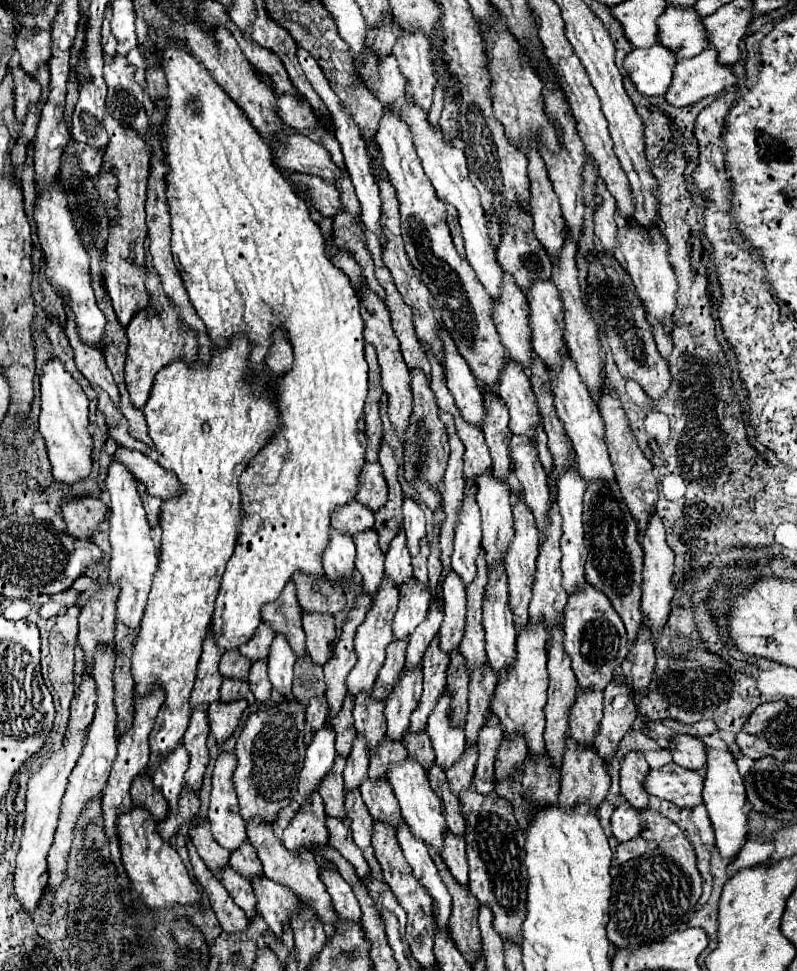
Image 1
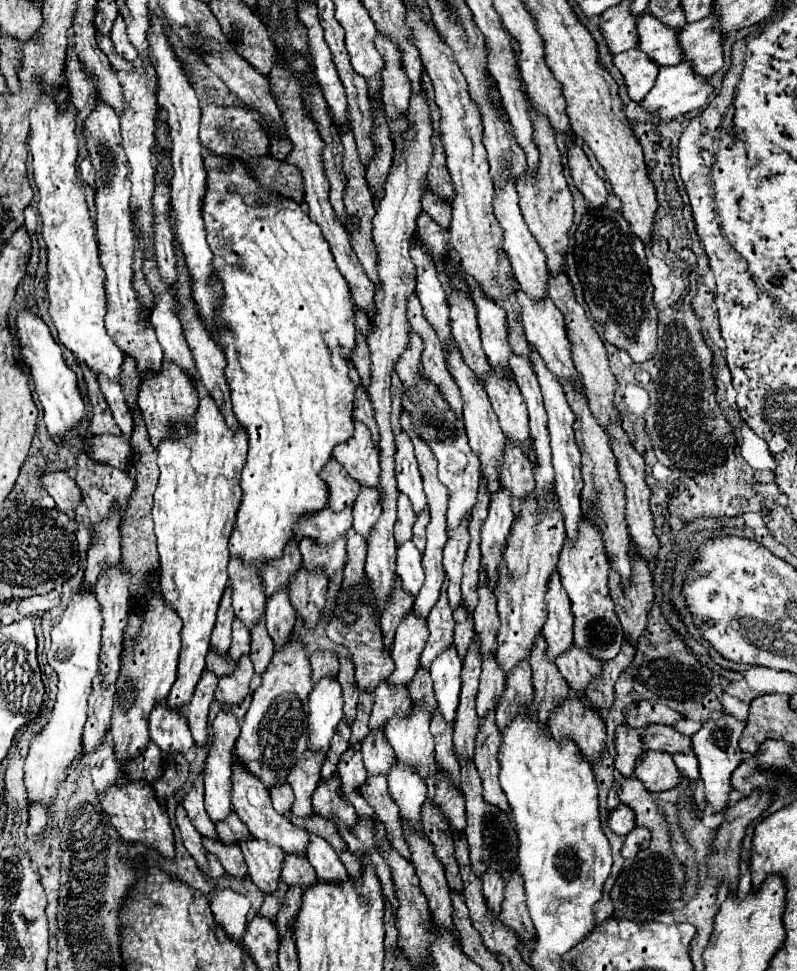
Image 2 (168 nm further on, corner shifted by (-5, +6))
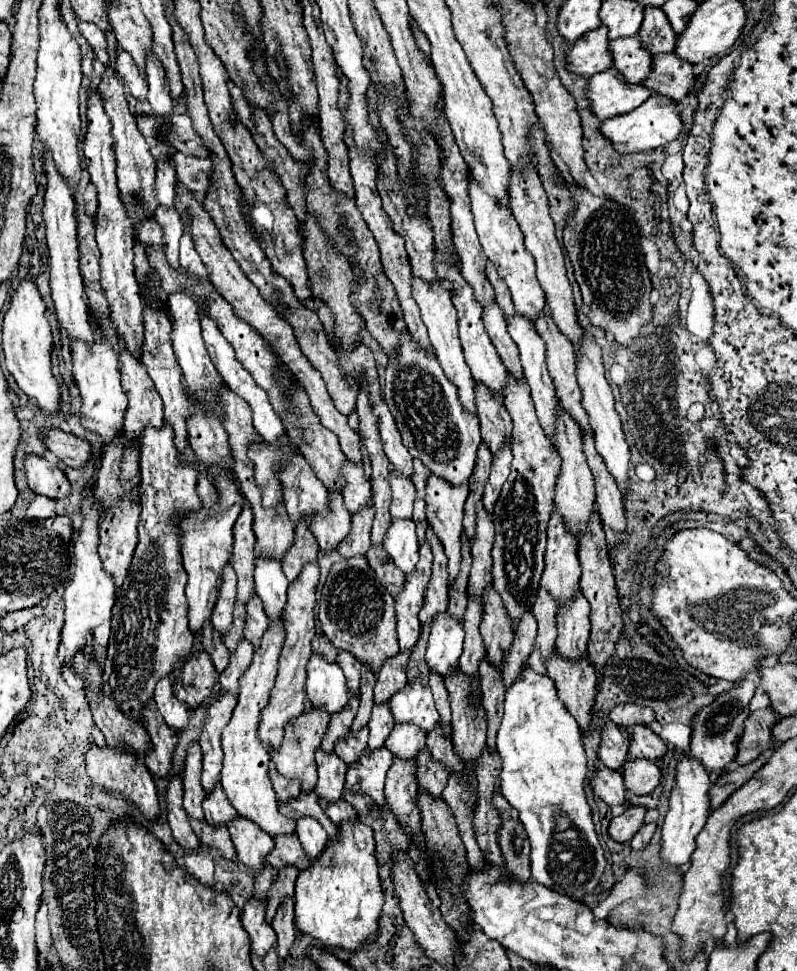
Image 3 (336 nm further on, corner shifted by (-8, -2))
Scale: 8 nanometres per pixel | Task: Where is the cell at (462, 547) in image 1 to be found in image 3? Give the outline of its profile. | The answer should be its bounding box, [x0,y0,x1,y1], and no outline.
[384,331,482,485]

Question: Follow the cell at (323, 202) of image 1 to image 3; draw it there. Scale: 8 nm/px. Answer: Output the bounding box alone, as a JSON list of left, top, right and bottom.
[174,153,212,193]

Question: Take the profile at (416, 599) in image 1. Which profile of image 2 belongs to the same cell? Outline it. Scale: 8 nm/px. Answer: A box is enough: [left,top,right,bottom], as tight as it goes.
[395,541,425,595]

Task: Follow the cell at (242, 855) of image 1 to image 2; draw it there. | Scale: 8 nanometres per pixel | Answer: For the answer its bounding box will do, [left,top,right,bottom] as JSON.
[215,811,249,843]

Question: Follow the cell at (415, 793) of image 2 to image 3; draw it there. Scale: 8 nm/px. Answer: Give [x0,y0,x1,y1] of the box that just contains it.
[386,725,426,763]

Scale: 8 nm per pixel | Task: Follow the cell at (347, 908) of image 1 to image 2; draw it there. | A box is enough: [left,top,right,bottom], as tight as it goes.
[305,833,347,881]

